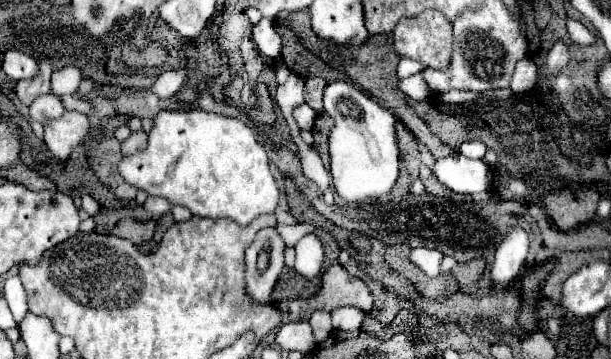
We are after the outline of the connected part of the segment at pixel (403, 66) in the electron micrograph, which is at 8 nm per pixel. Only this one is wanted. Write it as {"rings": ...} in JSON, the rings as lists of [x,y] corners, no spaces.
{"rings":[[[400,58],[400,62],[398,62],[398,78],[402,80],[402,78],[408,78],[408,76],[412,76],[412,74],[418,74],[418,72],[422,72],[424,70],[424,66],[420,64],[420,62],[414,62],[414,60],[410,60],[410,58]]]}

